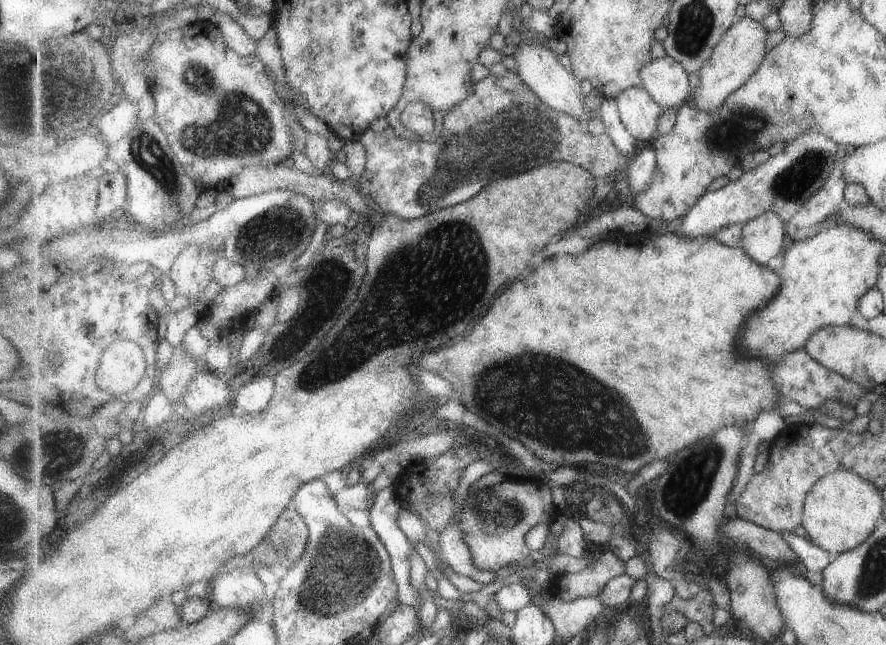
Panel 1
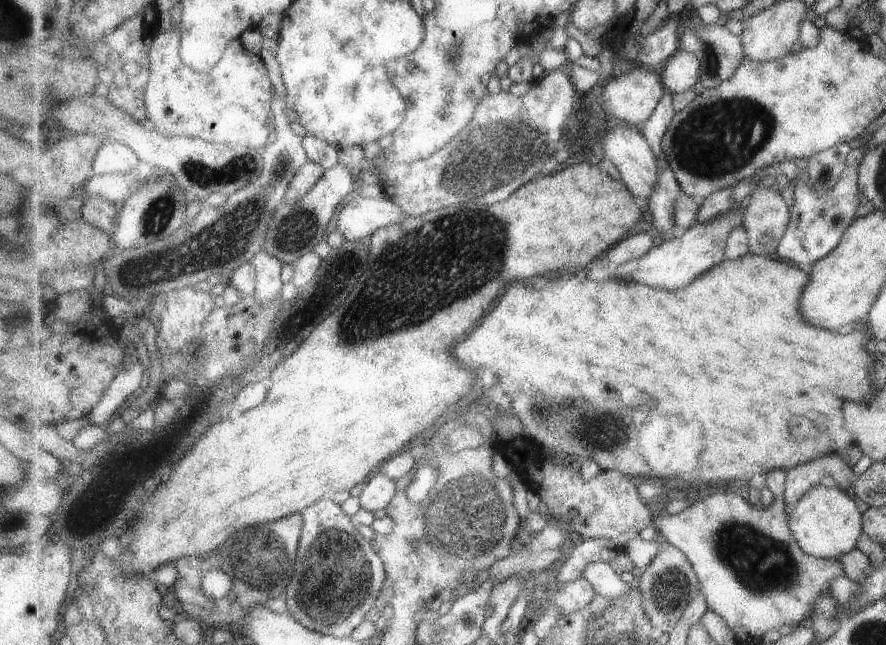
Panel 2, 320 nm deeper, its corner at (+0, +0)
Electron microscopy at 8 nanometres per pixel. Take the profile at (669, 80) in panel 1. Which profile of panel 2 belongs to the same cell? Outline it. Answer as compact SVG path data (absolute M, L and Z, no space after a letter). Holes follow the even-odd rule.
M681 50L661 68L667 91L685 92L696 87L701 78L701 61L692 52Z

